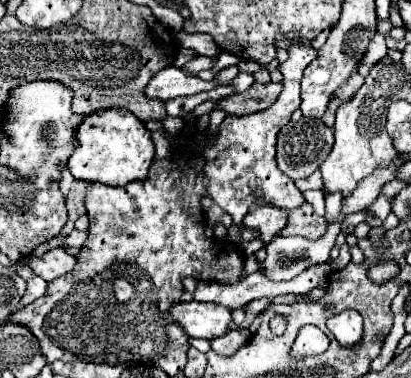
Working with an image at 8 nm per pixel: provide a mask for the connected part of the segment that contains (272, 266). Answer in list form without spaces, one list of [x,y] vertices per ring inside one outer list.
[[[333,222],[327,226],[327,232],[319,240],[305,240],[302,236],[285,237],[277,234],[267,246],[267,258],[261,262],[261,272],[275,280],[291,280],[301,274],[305,268],[327,262],[329,252],[335,246],[335,238],[339,234],[341,222]]]

